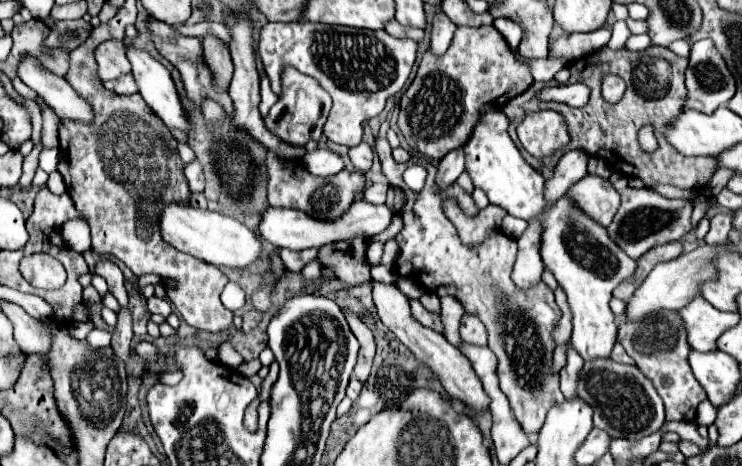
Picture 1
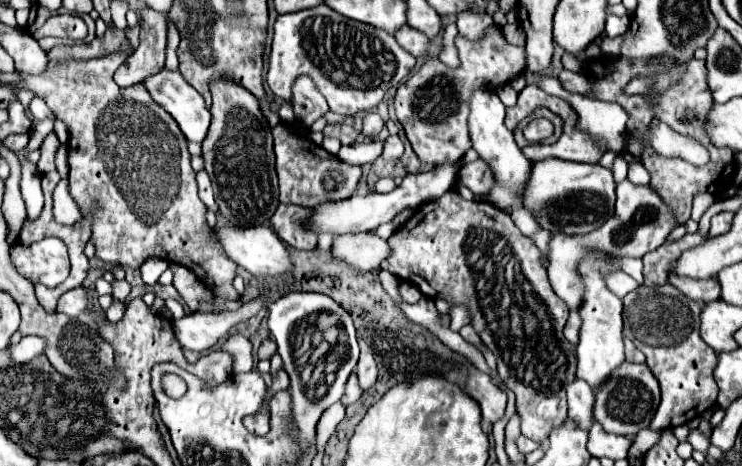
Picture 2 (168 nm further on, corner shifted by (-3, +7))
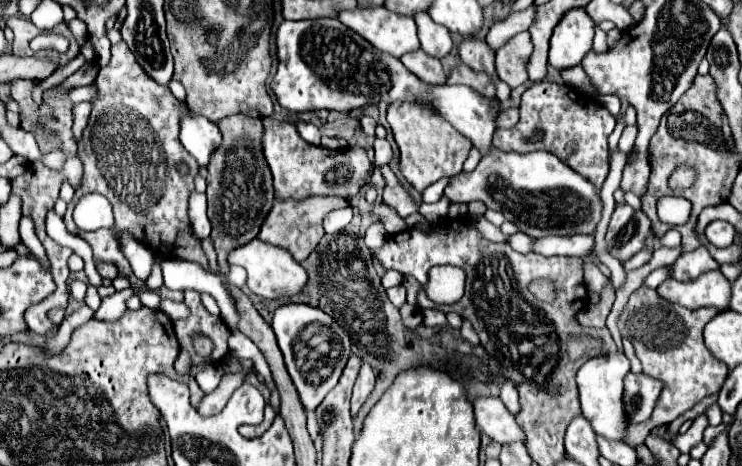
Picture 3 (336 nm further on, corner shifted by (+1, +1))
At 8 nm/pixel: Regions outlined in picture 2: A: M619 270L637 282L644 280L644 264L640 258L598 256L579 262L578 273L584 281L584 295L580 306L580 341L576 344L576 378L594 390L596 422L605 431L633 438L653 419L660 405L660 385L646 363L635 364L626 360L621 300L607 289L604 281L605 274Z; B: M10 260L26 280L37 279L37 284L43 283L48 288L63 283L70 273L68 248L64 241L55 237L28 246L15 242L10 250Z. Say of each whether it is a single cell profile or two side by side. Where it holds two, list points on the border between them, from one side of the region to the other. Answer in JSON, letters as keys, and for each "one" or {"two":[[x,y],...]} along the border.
{"A":{"two":[[625,359],[608,379],[594,390]]},"B":"one"}

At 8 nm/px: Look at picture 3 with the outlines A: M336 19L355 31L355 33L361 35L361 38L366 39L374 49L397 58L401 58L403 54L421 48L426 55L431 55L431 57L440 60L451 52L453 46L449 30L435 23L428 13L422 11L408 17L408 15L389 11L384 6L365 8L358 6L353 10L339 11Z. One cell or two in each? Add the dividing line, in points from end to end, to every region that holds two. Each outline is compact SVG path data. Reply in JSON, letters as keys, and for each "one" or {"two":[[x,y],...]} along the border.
{"A":{"two":[[412,16],[417,29],[420,47]]}}

